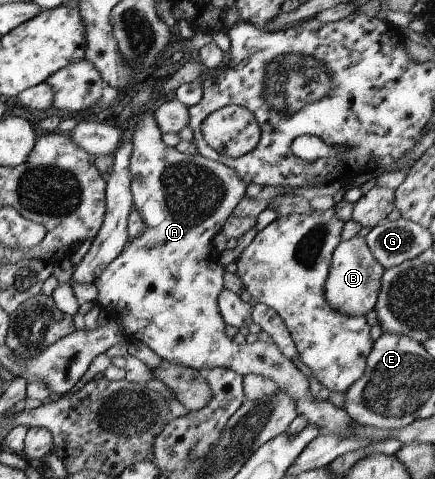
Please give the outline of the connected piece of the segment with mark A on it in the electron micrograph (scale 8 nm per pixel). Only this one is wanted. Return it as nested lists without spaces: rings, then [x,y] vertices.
[[[143,112],[140,116],[140,118],[134,118],[133,123],[135,126],[131,125],[127,133],[132,148],[129,156],[129,190],[132,196],[133,207],[141,215],[141,220],[145,224],[145,232],[143,232],[139,238],[131,239],[131,242],[123,247],[121,254],[118,254],[117,258],[109,262],[101,271],[101,274],[92,282],[97,288],[95,303],[106,312],[109,320],[113,320],[121,326],[122,336],[125,340],[131,343],[141,342],[141,344],[145,344],[145,346],[148,346],[159,358],[190,369],[195,369],[203,374],[209,370],[209,368],[219,367],[233,370],[233,372],[236,372],[239,376],[246,374],[263,376],[263,378],[272,380],[281,392],[285,392],[285,394],[295,402],[295,412],[297,412],[297,416],[305,418],[308,425],[313,424],[313,426],[317,426],[317,428],[319,428],[319,435],[333,434],[333,436],[345,436],[345,434],[349,434],[353,422],[351,418],[347,416],[347,413],[342,408],[333,406],[327,399],[315,400],[315,398],[311,396],[311,392],[309,392],[308,379],[290,360],[287,360],[285,356],[281,356],[279,348],[273,344],[273,341],[269,340],[263,342],[262,340],[256,340],[250,344],[245,343],[238,345],[233,342],[232,338],[225,336],[225,332],[223,331],[225,324],[219,314],[216,302],[217,296],[219,296],[219,293],[223,290],[222,277],[224,269],[218,264],[218,255],[211,249],[211,240],[213,240],[213,236],[215,236],[217,232],[221,231],[225,220],[230,216],[233,208],[235,208],[240,199],[244,197],[246,188],[245,182],[241,182],[233,170],[220,162],[207,159],[199,153],[194,155],[181,154],[178,150],[175,150],[175,147],[167,146],[161,141],[161,132],[157,128],[153,116],[146,112]]]

